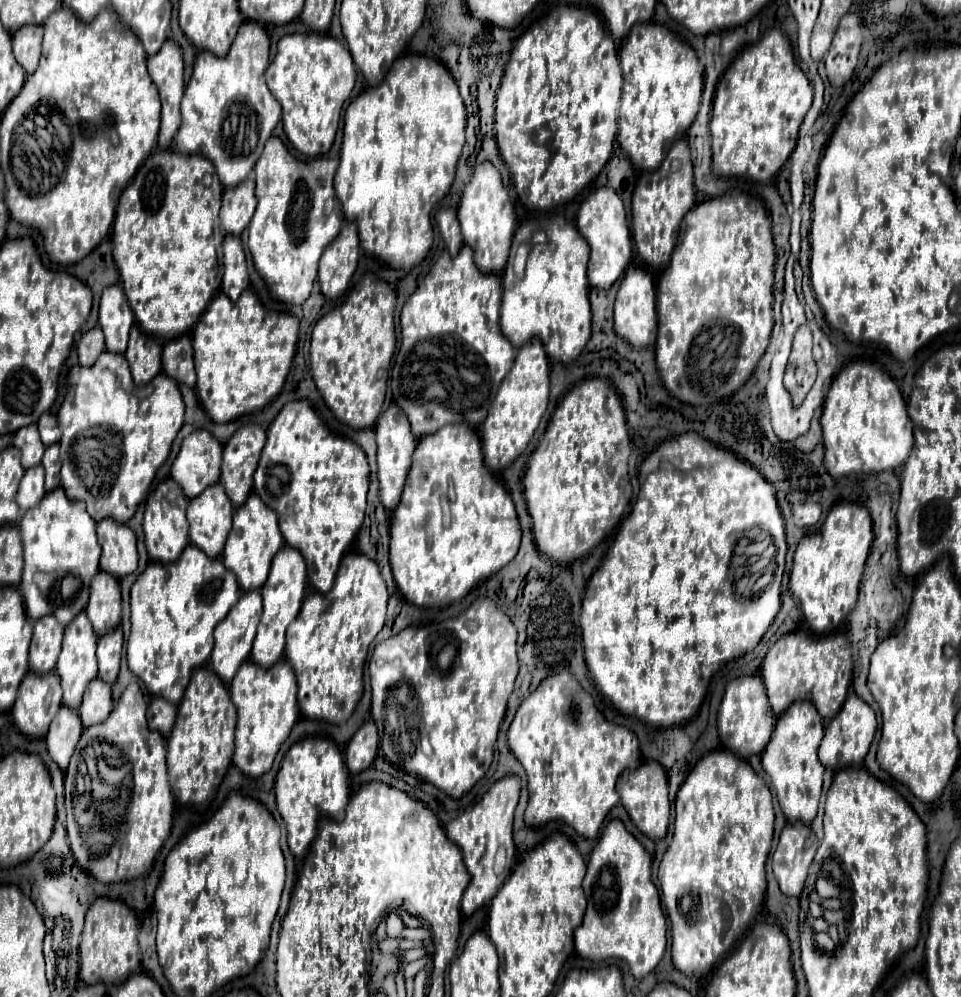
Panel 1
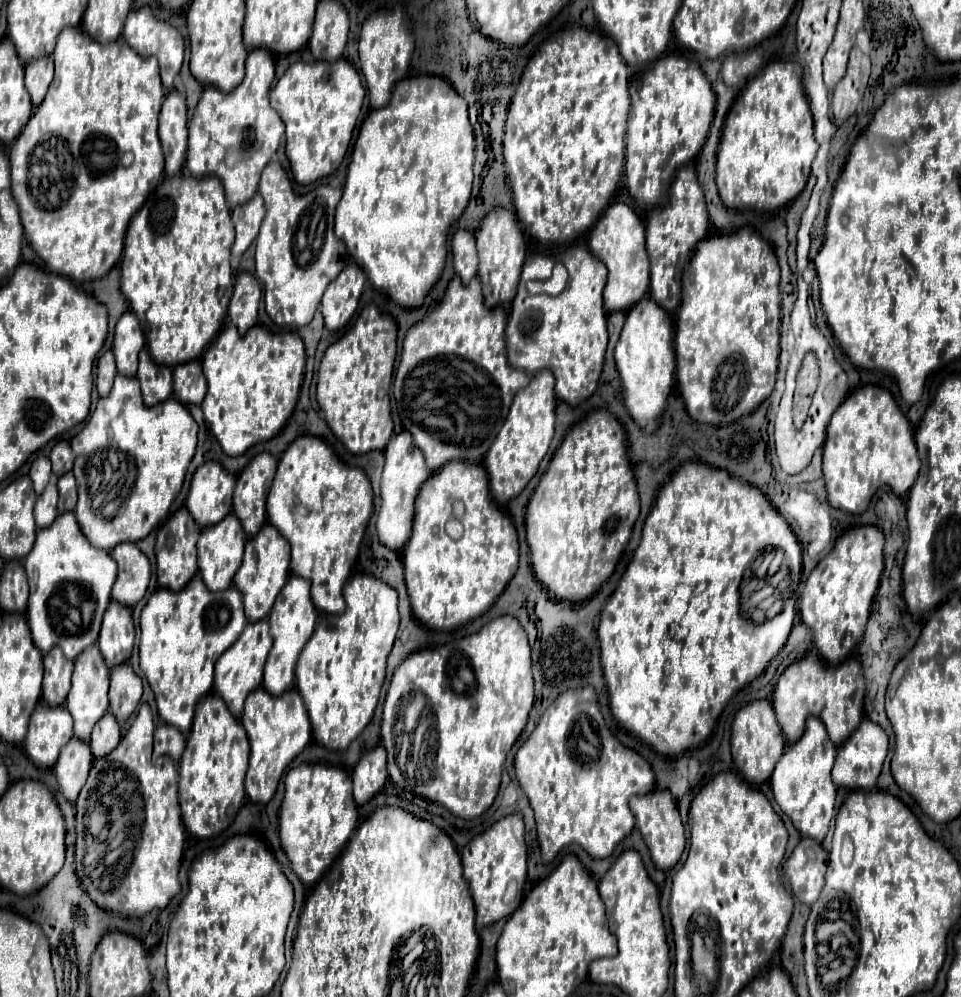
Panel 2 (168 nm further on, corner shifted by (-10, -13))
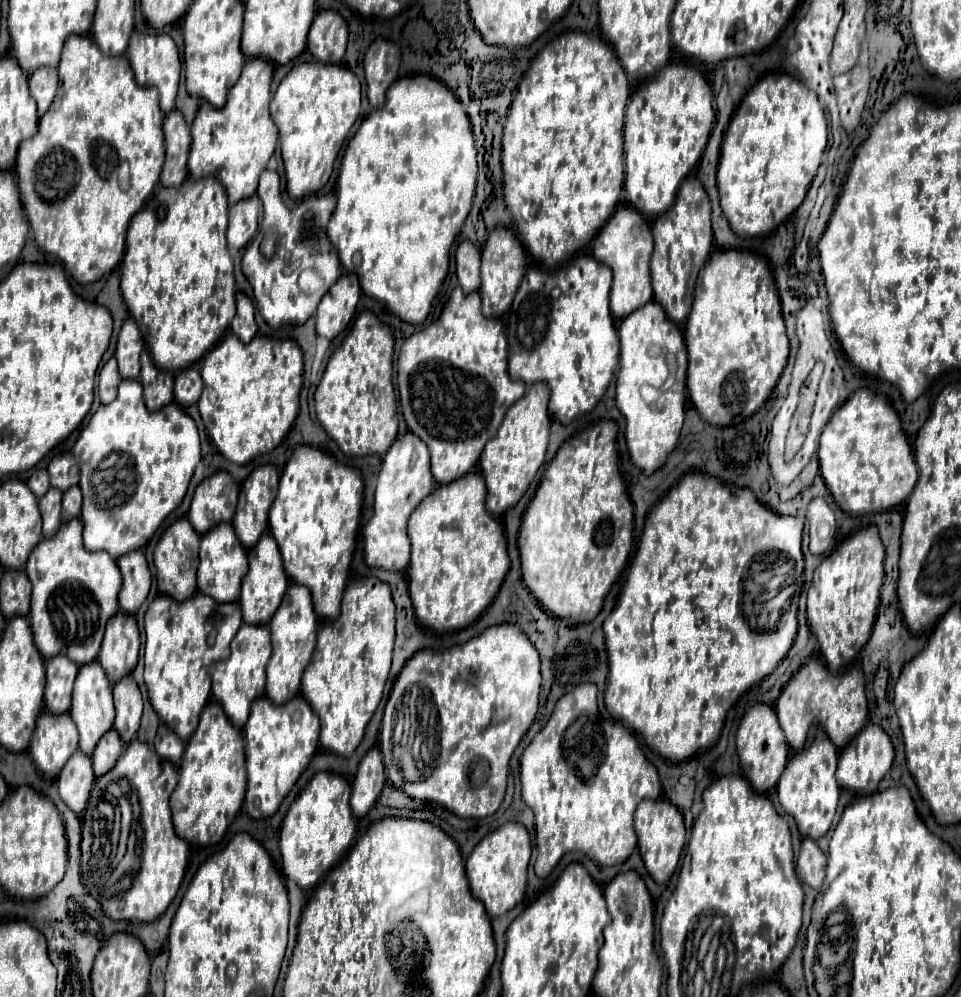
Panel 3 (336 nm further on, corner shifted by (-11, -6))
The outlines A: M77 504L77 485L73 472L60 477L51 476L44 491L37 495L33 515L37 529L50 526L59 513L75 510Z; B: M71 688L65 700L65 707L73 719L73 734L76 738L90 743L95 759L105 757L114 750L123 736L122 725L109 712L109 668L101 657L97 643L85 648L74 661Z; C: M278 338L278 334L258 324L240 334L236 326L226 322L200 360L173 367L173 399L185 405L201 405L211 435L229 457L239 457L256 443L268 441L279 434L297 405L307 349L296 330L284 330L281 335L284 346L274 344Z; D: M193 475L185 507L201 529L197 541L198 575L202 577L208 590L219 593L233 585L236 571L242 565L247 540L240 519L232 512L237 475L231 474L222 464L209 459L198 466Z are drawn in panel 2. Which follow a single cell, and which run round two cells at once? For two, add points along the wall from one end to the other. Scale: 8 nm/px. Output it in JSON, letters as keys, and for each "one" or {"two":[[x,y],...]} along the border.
{"A":{"two":[[57,477],[56,489],[58,499],[56,510],[58,513]]},"B":{"two":[[108,711],[93,725],[89,741]]},"C":{"two":[[200,360],[200,368],[207,384],[201,404]]},"D":{"two":[[231,512],[225,514],[218,521],[200,528]]}}

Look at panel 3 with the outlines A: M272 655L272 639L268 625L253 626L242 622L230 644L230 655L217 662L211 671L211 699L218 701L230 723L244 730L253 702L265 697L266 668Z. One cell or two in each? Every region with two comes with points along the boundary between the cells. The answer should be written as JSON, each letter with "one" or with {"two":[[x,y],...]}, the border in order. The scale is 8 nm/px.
{"A":"one"}

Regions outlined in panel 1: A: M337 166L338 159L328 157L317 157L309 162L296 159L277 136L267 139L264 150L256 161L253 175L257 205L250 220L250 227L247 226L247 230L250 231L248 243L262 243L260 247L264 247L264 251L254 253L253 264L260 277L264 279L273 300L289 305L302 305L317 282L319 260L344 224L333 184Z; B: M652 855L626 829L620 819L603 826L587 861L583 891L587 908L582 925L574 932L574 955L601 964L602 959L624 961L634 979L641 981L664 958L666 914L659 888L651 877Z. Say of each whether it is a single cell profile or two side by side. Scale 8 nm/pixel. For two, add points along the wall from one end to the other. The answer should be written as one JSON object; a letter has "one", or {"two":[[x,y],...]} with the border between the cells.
{"A":"one","B":"one"}

